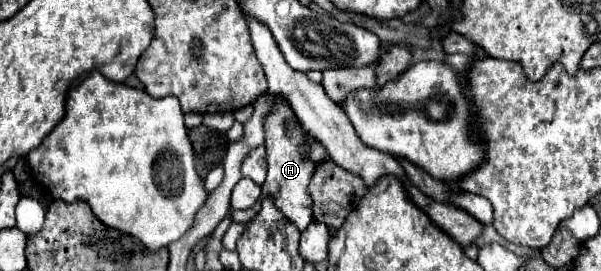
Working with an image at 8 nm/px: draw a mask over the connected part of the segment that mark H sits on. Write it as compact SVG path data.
M275 97L275 109L267 113L265 127L265 149L267 149L267 179L261 185L262 201L267 195L273 195L277 199L277 207L283 211L287 219L291 219L301 231L313 221L313 201L307 193L307 185L311 183L311 175L315 173L315 163L309 159L309 143L307 135L303 131L301 121L297 121L295 113L291 113L291 105L283 101L283 97Z

